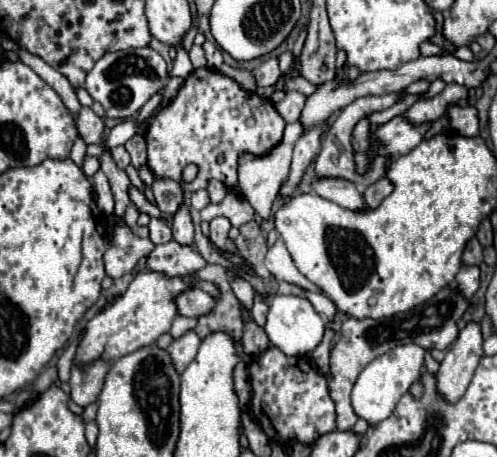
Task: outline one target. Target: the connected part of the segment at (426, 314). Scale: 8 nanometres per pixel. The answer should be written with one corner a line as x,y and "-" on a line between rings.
455,285
443,287
435,297
421,303
419,307
397,313
387,319
349,319
345,317
339,331
339,341
331,351
331,375
329,375
329,391
331,399
337,405
337,429
345,431
351,429
357,423
357,413
351,407
351,389
363,371
367,363
371,363
375,357
391,351
393,347
415,343
425,349
449,349
449,345
457,339
459,329
457,321
463,317
463,313
469,309
469,299
461,295
461,291

